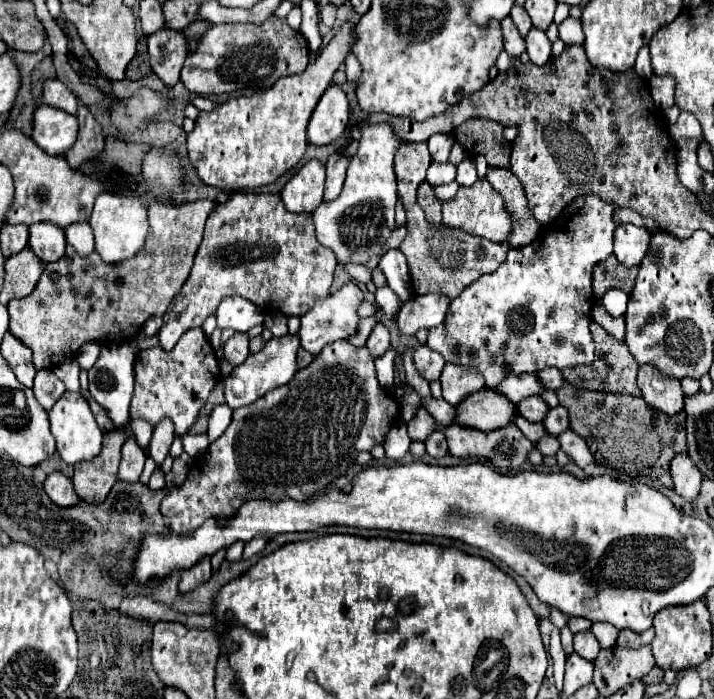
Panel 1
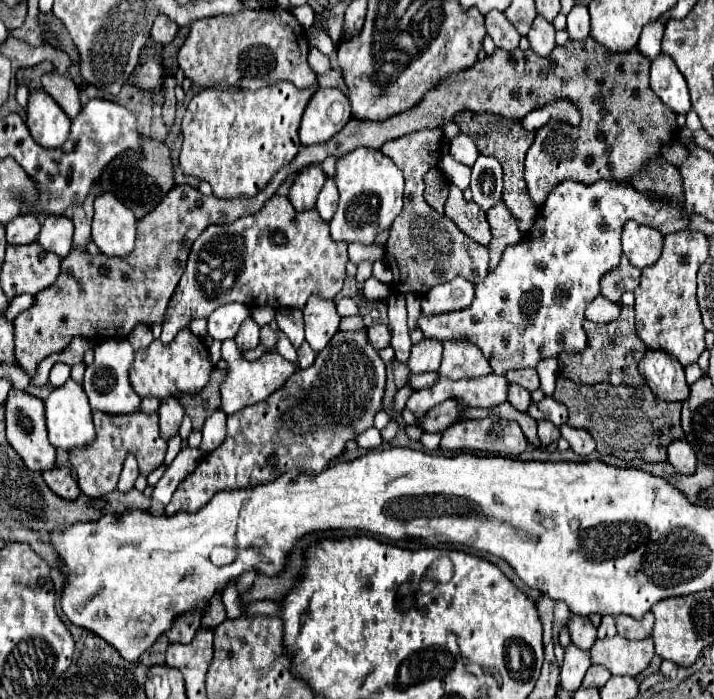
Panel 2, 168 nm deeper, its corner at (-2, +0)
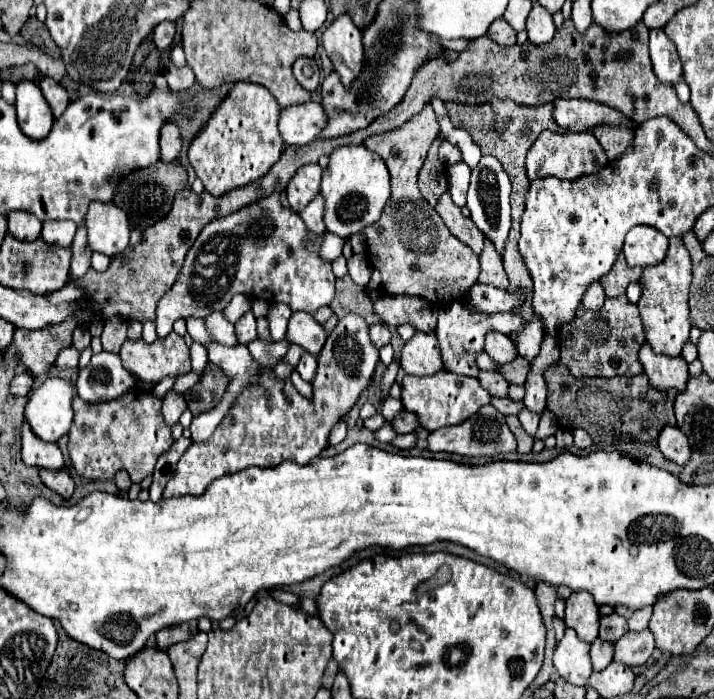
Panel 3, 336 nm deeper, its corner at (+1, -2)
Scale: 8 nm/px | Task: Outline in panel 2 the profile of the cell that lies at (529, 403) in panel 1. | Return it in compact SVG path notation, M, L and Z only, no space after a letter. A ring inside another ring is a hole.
M511 384L511 396L507 398L519 412L527 412L531 406L531 394L525 388L519 388L519 384Z

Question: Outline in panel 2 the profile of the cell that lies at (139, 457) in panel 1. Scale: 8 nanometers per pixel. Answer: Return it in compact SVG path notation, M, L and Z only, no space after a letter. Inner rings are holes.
M129 454L125 458L125 464L123 464L123 470L121 470L121 476L119 476L119 484L117 484L117 490L119 492L127 492L133 488L135 480L139 476L139 468L137 468L137 460L133 454Z

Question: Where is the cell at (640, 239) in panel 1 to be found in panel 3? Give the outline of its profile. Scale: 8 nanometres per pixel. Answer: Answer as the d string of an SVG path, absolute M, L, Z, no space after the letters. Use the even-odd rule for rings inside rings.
M634 226L626 234L624 256L630 266L654 266L664 260L668 252L668 238L652 226Z

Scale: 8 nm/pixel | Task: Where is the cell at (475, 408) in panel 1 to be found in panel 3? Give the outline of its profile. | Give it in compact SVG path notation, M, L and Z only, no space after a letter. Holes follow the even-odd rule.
M402 410L400 414L396 414L392 420L390 420L392 428L396 434L408 434L408 432L414 432L418 428L416 424L416 416L414 414L408 414L406 410Z

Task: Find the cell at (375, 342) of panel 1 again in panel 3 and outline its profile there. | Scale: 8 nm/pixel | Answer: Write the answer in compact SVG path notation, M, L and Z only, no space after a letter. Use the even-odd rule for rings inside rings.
M374 324L374 326L370 326L370 340L376 348L390 344L390 330L384 324Z

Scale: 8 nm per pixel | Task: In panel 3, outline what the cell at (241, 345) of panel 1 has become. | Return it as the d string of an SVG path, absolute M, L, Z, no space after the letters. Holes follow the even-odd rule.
M246 312L234 326L236 326L238 344L248 344L256 340L256 318L252 312Z

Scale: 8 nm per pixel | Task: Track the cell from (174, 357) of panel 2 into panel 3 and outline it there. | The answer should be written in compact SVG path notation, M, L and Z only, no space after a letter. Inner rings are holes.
M176 332L152 344L146 344L142 338L126 340L120 358L124 368L144 382L160 382L166 376L180 376L192 370L188 346Z

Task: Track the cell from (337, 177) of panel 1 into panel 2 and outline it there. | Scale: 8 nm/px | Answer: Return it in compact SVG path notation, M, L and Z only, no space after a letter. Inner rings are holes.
M327 178L319 198L317 198L317 212L323 220L331 220L331 216L335 214L335 208L337 208L337 200L339 200L339 192L337 192L337 184L335 184L335 178Z

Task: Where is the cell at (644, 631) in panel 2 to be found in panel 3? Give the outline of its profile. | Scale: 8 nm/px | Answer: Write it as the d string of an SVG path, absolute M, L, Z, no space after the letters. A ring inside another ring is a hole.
M616 606L614 612L622 614L622 616L628 620L630 630L638 632L638 630L648 628L648 622L650 622L650 616L652 616L652 606L644 606L644 608L640 608L640 610L630 610L630 608L626 608L626 606Z

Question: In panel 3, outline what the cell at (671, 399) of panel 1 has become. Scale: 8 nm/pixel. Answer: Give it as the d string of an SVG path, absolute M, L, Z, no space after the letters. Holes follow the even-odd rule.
M648 342L640 348L640 362L644 366L644 372L652 386L658 390L676 388L678 392L684 390L690 374L688 364L682 356L658 356L652 352Z

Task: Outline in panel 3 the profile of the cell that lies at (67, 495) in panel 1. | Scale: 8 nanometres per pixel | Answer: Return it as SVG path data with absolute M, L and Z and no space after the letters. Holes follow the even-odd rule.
M40 468L40 478L50 490L58 492L62 498L70 498L74 492L74 480L66 470L54 470L52 472L46 468Z

